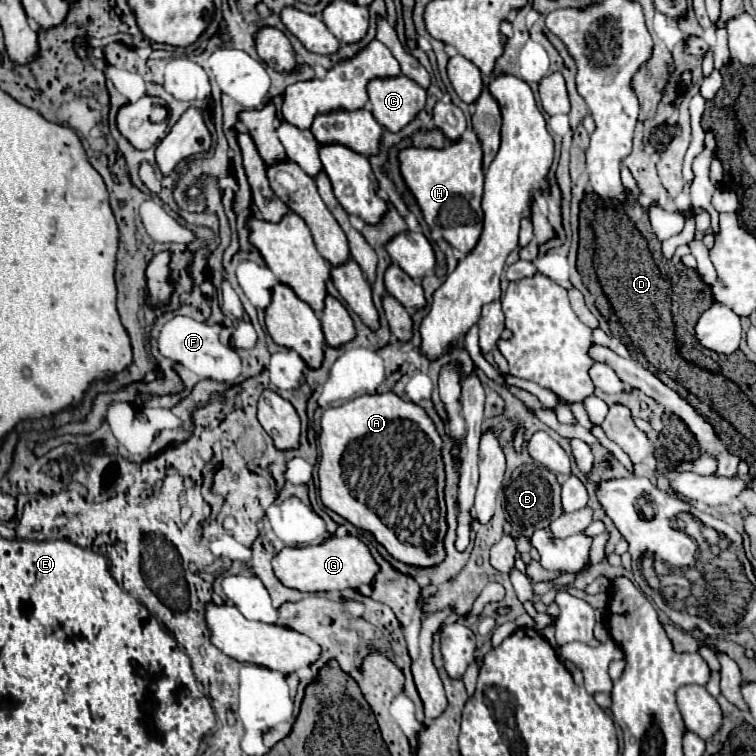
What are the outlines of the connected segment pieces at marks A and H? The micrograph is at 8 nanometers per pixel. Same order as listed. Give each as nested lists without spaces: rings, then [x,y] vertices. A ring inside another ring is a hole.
[[[395,392],[385,394],[365,394],[355,400],[349,400],[337,408],[329,408],[321,416],[321,432],[319,432],[319,446],[321,446],[321,460],[319,460],[319,494],[321,502],[331,508],[341,518],[349,520],[353,526],[373,534],[373,538],[399,562],[417,566],[417,568],[435,568],[445,560],[445,534],[447,534],[447,506],[445,506],[445,466],[441,458],[443,438],[439,436],[435,422],[429,418],[427,410],[415,402],[399,398]]]
[[[465,138],[457,142],[447,142],[443,148],[409,146],[399,152],[401,176],[409,192],[415,196],[427,226],[439,228],[443,238],[463,254],[475,248],[483,228],[481,158],[483,158],[481,144],[469,142]]]

